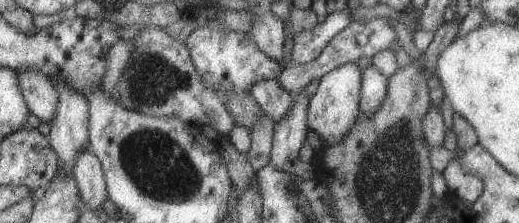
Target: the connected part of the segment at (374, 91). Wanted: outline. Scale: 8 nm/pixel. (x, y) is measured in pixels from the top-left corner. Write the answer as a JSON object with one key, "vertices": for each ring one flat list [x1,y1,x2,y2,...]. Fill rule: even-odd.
{"vertices":[[373,64,361,70,361,74,359,114,364,118,370,118,384,102,387,79]]}

